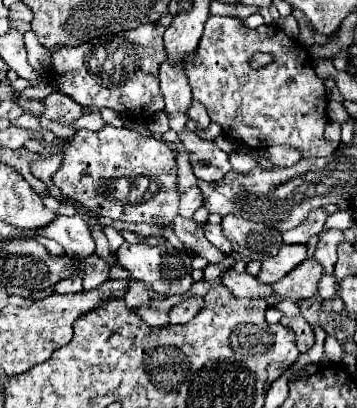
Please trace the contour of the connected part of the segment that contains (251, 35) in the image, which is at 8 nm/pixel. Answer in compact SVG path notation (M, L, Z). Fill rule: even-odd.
M209 16L199 52L195 60L185 64L185 74L193 88L193 98L207 108L209 118L217 122L233 142L255 150L291 144L301 150L303 158L331 156L335 152L337 144L323 138L327 124L323 80L315 74L307 48L289 38L279 26L263 24L251 30L239 18ZM255 52L271 54L273 62L253 70L249 58Z

